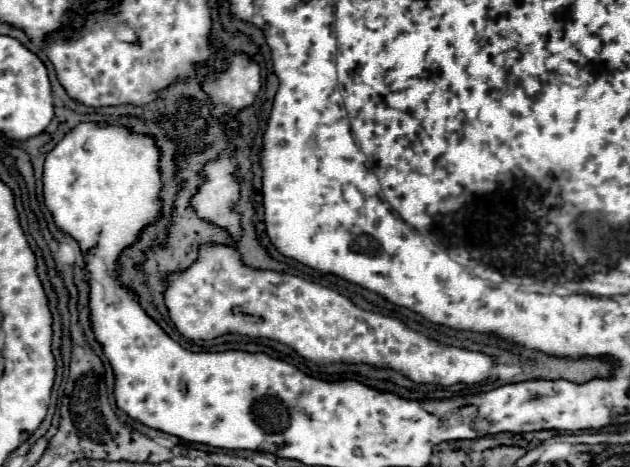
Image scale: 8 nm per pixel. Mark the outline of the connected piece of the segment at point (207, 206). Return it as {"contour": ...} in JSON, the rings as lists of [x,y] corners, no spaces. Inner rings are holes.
{"contour":[[[230,152],[206,164],[206,182],[192,202],[200,218],[226,228],[236,238],[240,234],[240,216],[234,212],[234,204],[238,200],[238,182],[232,176],[234,166],[236,164],[230,160]]]}

